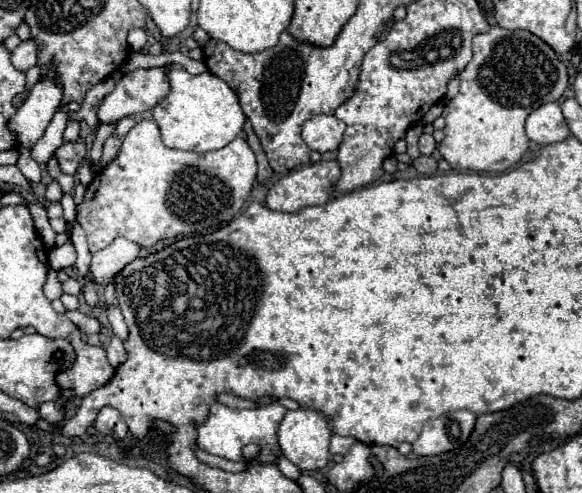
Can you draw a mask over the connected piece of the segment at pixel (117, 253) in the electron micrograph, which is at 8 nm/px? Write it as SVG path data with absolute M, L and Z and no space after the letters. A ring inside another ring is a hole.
M116 239L104 251L92 255L90 277L94 283L108 285L128 263L132 263L140 253L140 247L128 239Z

